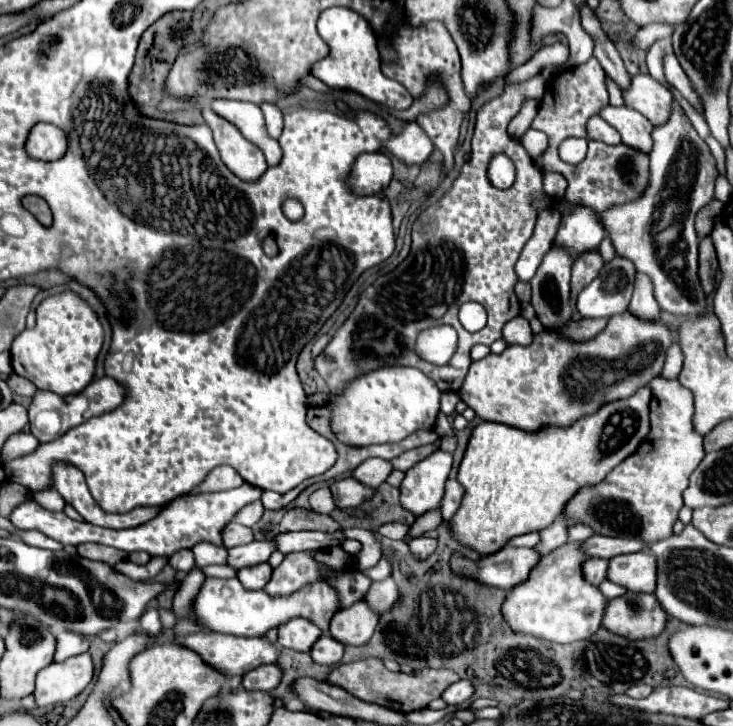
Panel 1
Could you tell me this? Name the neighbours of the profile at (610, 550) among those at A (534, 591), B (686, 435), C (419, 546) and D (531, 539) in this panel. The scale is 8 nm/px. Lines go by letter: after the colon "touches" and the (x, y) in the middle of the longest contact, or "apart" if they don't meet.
A: touches (584, 550)
B: touches (625, 536)
C: apart
D: apart

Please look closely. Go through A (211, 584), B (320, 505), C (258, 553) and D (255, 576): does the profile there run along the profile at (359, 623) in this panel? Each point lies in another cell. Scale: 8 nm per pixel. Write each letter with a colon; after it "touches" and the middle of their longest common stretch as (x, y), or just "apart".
A: touches (331, 619)
B: apart
C: apart
D: apart

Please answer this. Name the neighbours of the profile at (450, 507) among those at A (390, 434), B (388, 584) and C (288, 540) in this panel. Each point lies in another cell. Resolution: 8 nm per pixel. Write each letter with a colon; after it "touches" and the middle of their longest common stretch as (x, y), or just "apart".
A: apart
B: apart
C: apart

